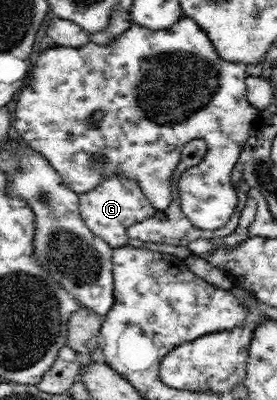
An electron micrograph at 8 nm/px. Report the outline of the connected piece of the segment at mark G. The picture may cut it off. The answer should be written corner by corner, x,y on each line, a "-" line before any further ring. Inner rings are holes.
119,174
103,176
99,185
88,192
80,193
79,209
88,229
111,248
127,246
127,229
135,223
153,217
158,210
151,205
137,181

